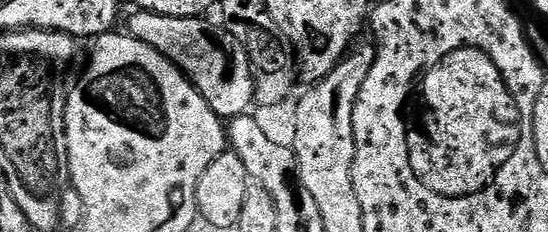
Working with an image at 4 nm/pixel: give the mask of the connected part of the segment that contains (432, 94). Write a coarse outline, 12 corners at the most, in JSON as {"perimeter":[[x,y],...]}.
{"perimeter":[[469,51],[429,75],[413,171],[477,191],[509,147],[489,63]]}

